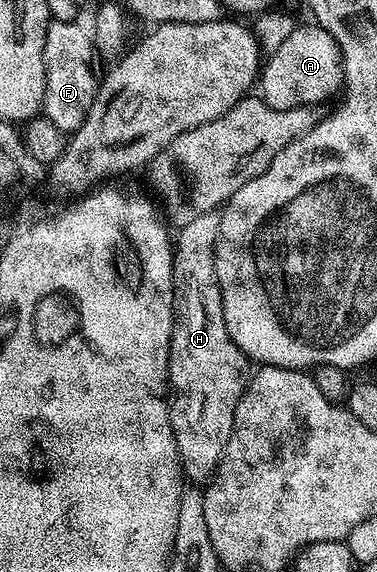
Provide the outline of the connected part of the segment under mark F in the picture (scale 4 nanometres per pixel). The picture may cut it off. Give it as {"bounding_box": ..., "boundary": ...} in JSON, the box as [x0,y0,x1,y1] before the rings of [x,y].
{"bounding_box":[42,21,100,135],"boundary":[[[51,21],[45,35],[45,95],[42,112],[66,135],[85,123],[85,115],[89,115],[89,107],[93,107],[95,93],[99,89],[100,78],[95,77],[95,69],[91,64],[97,60],[97,52],[92,44],[92,34],[82,29],[82,24],[74,21]]]}

